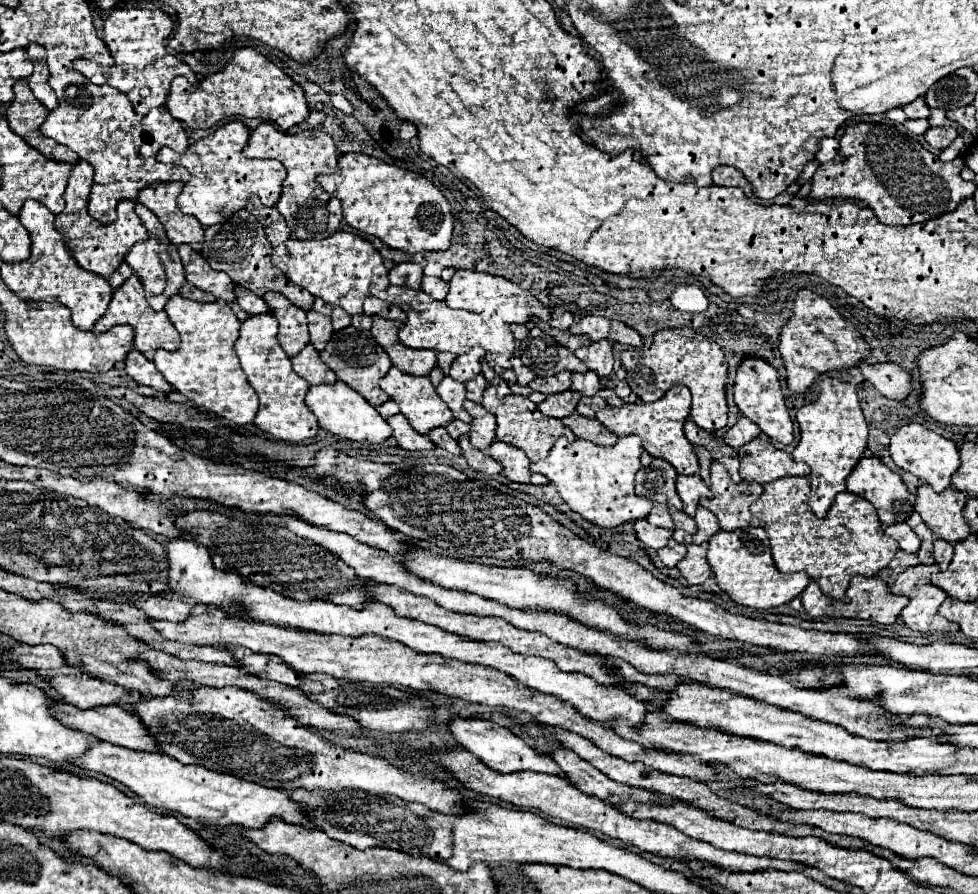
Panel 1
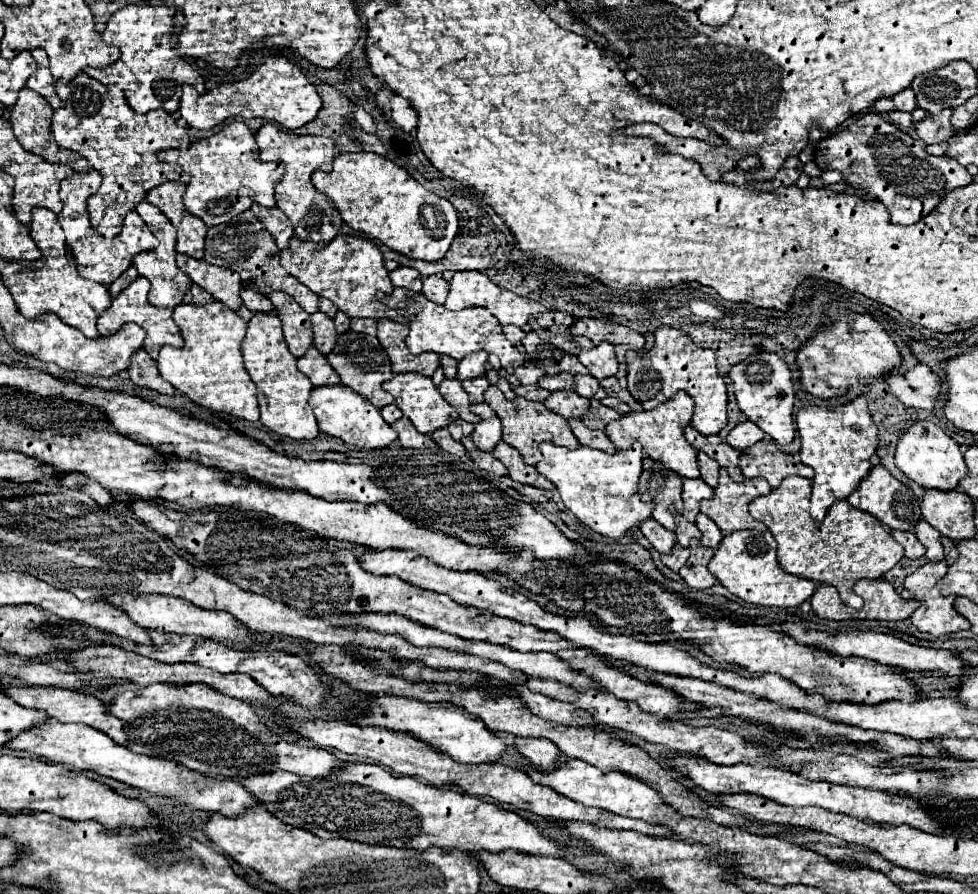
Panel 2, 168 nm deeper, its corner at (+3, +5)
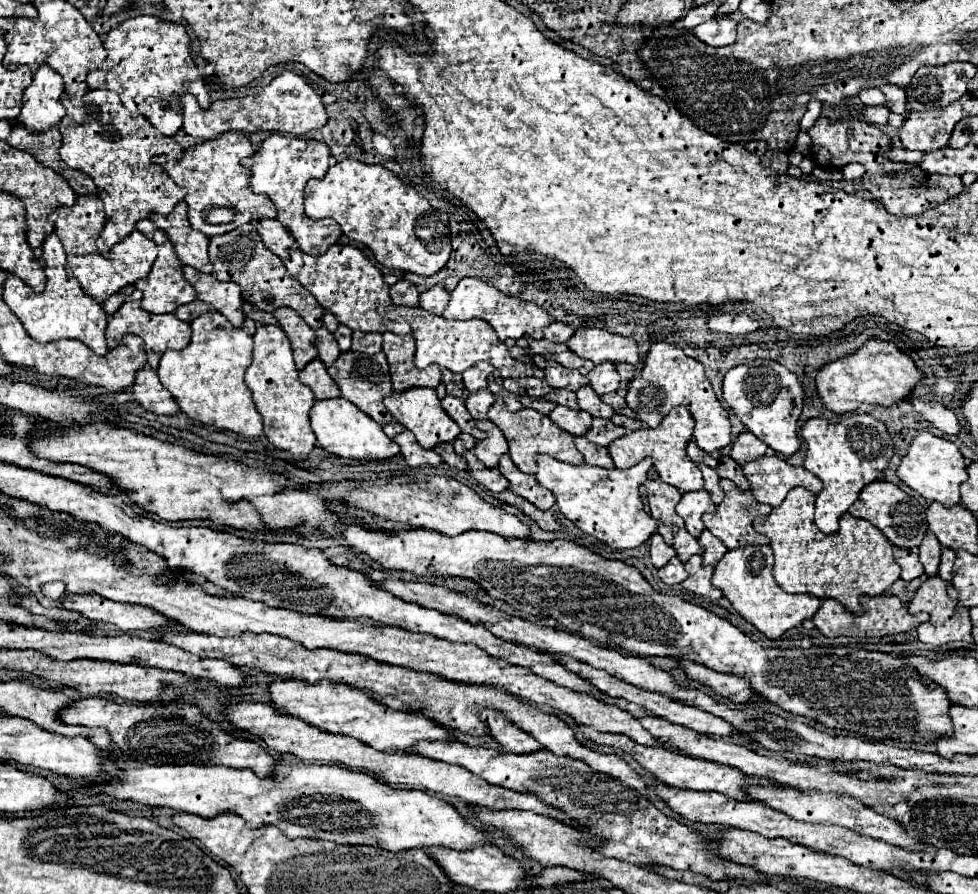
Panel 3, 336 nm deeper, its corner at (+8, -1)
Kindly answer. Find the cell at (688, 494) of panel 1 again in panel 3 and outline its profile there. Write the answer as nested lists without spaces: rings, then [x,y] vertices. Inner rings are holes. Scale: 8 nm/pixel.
[[[700,489],[700,491],[684,493],[678,507],[676,507],[676,513],[684,519],[688,533],[698,537],[706,529],[702,523],[702,515],[714,513],[714,509],[716,509],[716,505],[712,503],[710,495],[704,489]]]

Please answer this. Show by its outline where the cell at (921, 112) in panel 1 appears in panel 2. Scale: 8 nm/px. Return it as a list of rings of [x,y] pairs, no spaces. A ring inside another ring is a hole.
[[[907,89],[907,91],[901,91],[897,95],[893,95],[893,101],[895,101],[895,107],[899,111],[913,111],[917,107],[917,101],[915,101],[915,93],[913,89]]]

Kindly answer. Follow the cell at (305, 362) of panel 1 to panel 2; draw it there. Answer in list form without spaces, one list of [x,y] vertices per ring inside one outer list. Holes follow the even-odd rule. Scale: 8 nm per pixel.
[[[313,345],[307,349],[307,353],[303,357],[297,359],[297,369],[309,377],[313,387],[337,385],[339,383],[339,375],[327,363],[325,355],[321,355]]]

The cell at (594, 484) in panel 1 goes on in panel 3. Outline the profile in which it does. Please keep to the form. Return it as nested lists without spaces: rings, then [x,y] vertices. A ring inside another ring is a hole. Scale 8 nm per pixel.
[[[538,455],[536,479],[542,487],[550,489],[556,497],[558,511],[566,515],[578,529],[600,539],[612,549],[634,549],[646,543],[654,533],[658,523],[644,511],[640,499],[640,485],[648,479],[652,461],[644,459],[630,469],[600,469],[592,465],[568,465],[550,455]]]

